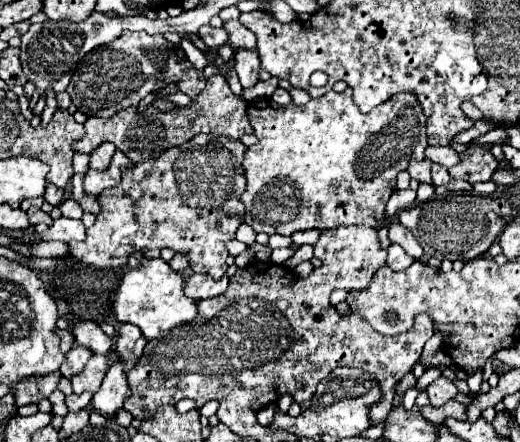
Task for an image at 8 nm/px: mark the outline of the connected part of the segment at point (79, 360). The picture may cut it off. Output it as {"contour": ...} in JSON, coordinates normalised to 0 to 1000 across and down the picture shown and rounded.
{"contour":[[[142,783],[142,787],[127,801],[127,819],[115,828],[115,846],[127,851],[127,855],[150,846],[154,837],[162,837],[162,828],[165,828],[165,819],[169,819],[173,805],[177,805],[177,796],[173,796],[169,787],[162,787],[162,783]]]}

